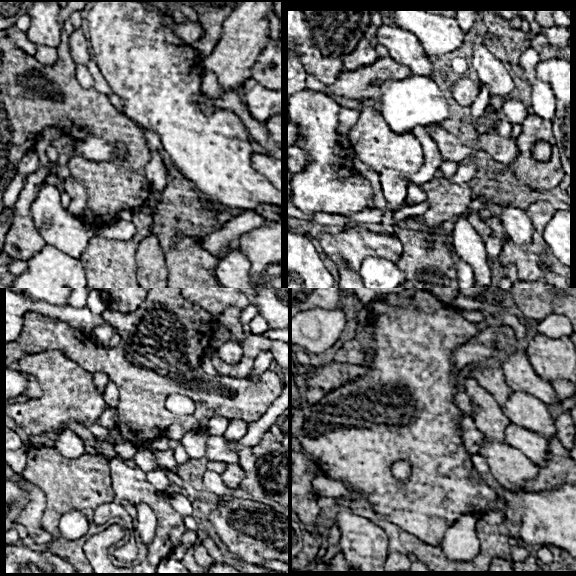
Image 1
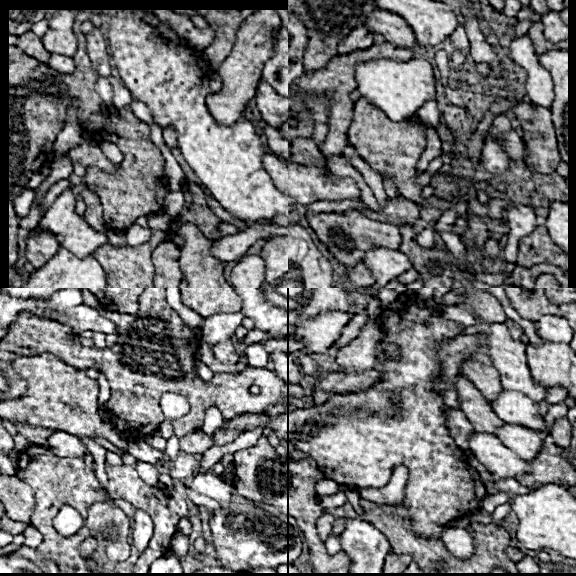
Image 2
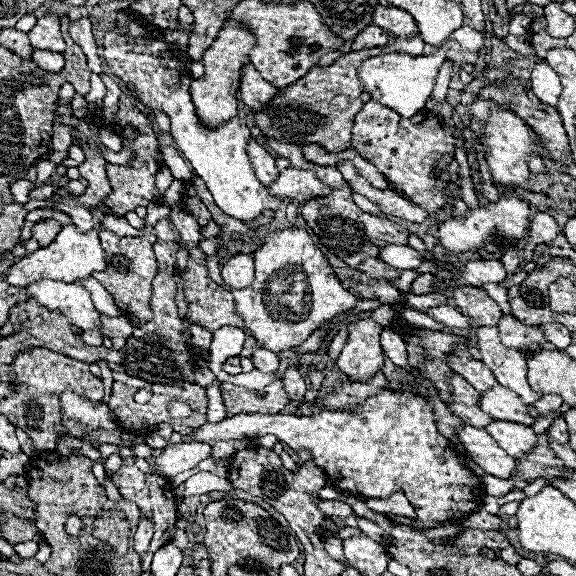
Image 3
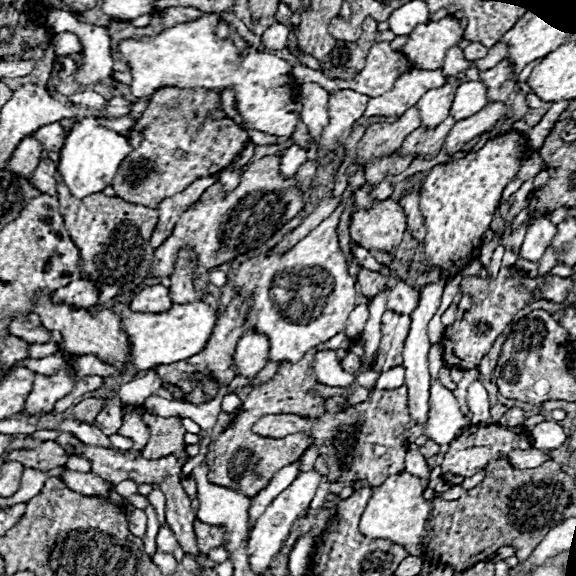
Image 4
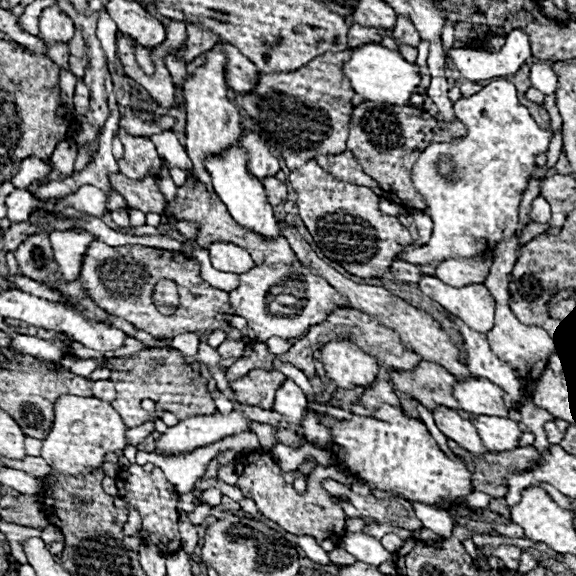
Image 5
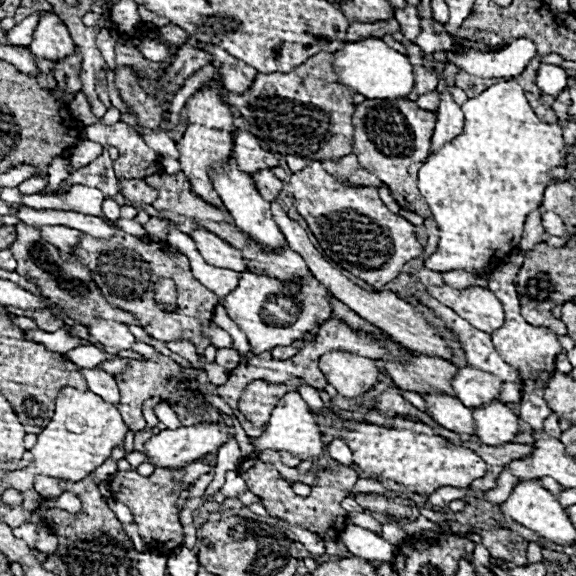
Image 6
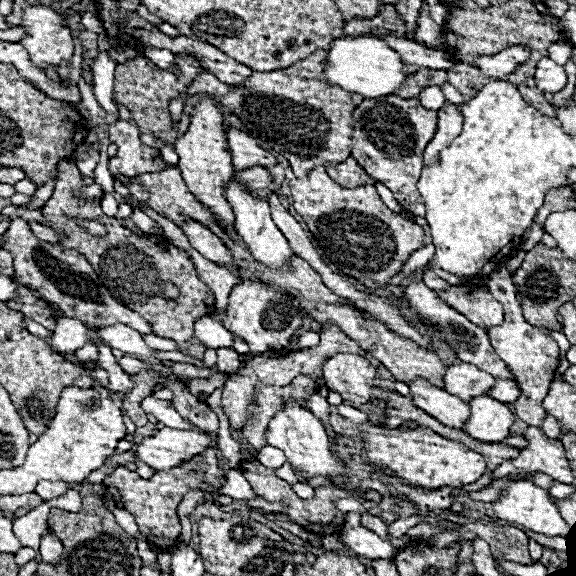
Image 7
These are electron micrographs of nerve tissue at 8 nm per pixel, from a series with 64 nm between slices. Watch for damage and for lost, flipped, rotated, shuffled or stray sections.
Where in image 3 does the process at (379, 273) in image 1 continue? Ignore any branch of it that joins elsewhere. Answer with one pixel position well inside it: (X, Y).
(399, 257)

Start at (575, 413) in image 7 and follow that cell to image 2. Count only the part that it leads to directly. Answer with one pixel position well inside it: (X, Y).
(552, 364)

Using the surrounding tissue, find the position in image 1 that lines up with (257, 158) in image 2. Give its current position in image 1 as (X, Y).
(241, 151)

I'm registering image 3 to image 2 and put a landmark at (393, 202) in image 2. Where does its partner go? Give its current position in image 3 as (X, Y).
(395, 198)

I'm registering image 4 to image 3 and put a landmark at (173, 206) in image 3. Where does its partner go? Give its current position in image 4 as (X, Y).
(185, 404)

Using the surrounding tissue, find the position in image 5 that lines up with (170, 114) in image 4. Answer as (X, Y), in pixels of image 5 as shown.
(441, 136)

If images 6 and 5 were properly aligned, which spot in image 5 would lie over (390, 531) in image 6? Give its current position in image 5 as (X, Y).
(391, 536)

